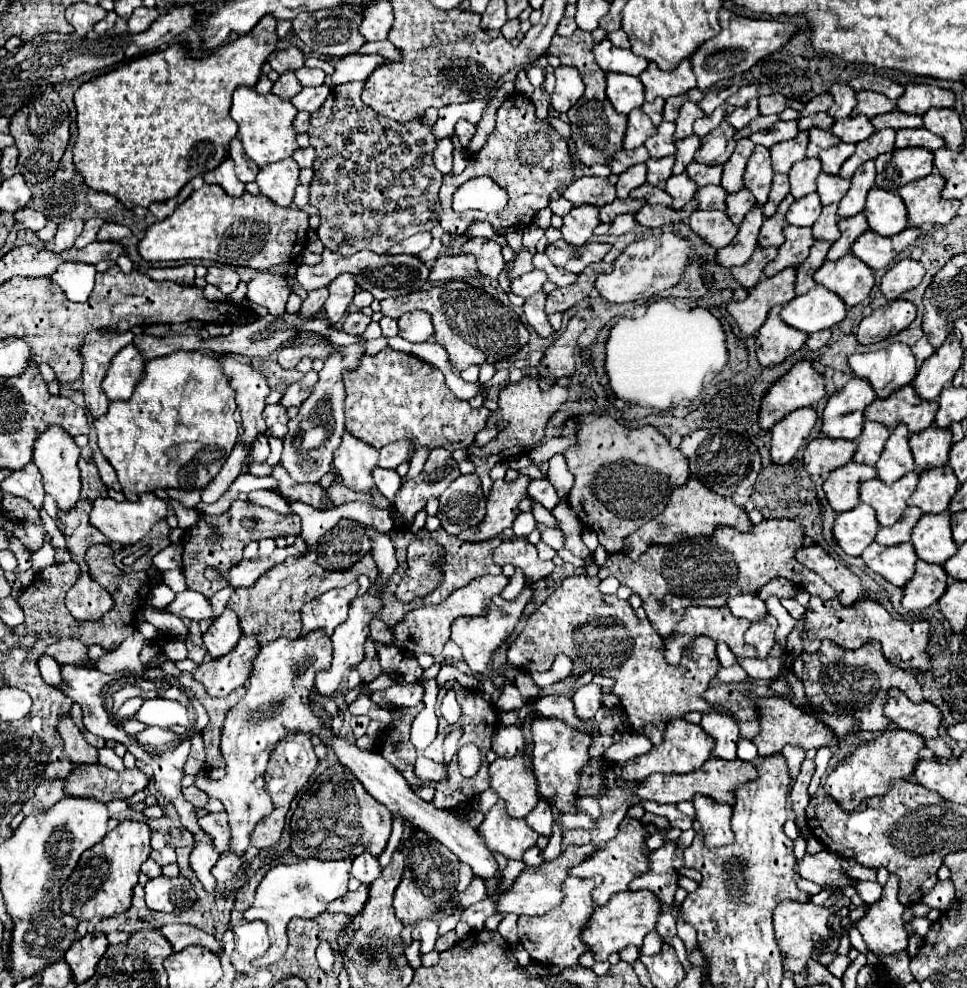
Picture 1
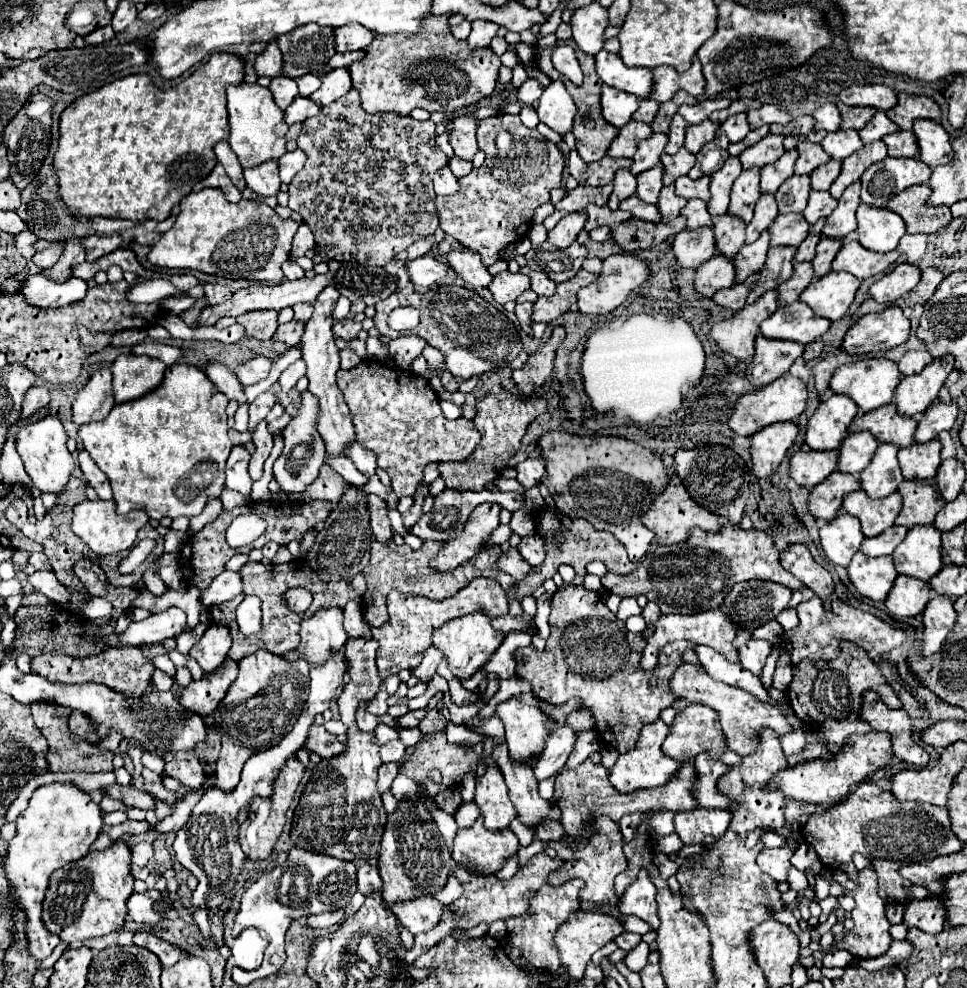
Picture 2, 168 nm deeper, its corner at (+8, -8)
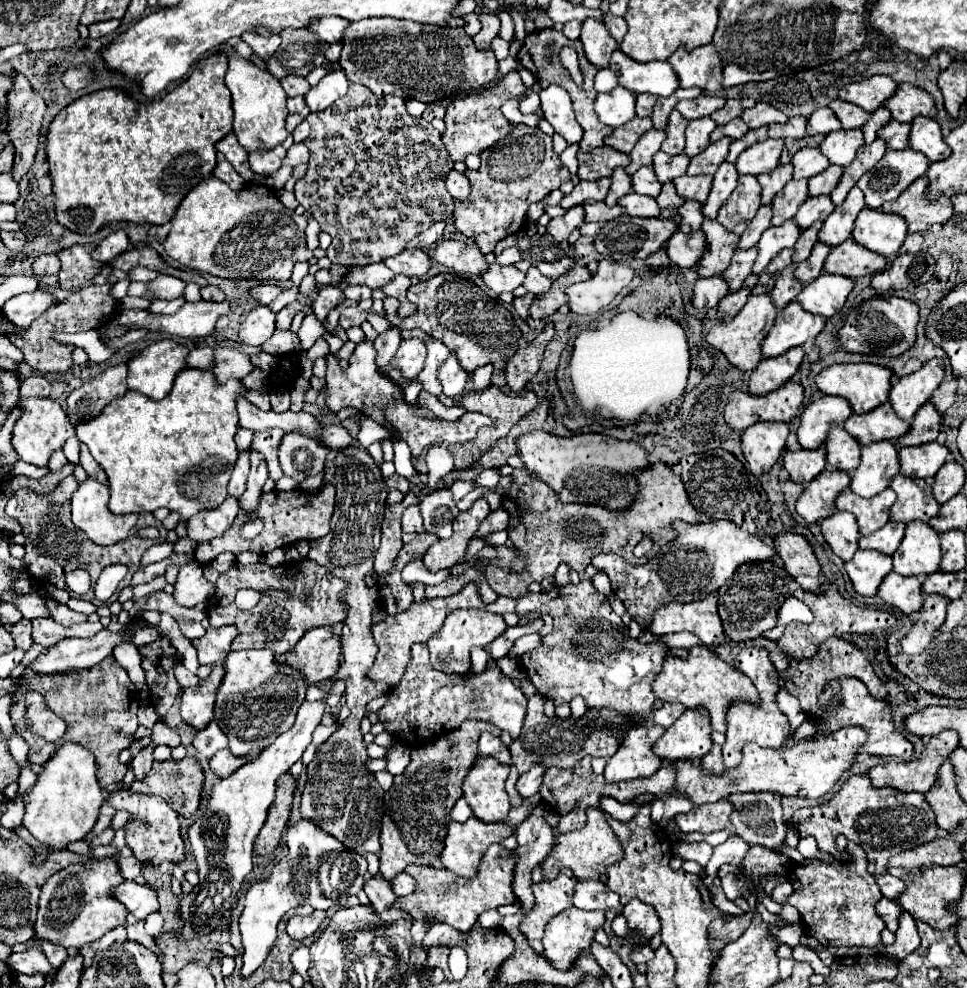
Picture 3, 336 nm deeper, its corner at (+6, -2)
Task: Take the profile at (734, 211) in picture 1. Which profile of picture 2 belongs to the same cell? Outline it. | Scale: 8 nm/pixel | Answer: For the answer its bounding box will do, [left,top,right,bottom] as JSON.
[714,214,746,258]

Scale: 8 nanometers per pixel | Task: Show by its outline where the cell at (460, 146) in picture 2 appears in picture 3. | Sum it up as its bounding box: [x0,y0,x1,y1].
[442,72,526,162]

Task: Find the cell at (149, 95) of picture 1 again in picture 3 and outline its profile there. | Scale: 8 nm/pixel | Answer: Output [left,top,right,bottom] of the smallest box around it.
[46,54,232,236]

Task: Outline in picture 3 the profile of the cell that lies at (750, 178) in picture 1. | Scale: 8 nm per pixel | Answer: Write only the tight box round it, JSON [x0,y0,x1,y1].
[718,176,760,234]

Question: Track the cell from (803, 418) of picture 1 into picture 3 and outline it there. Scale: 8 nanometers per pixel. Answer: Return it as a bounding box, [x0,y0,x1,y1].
[740,422,790,476]

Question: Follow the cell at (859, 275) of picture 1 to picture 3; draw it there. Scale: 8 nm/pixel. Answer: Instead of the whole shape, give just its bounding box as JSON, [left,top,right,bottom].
[796,272,854,318]

